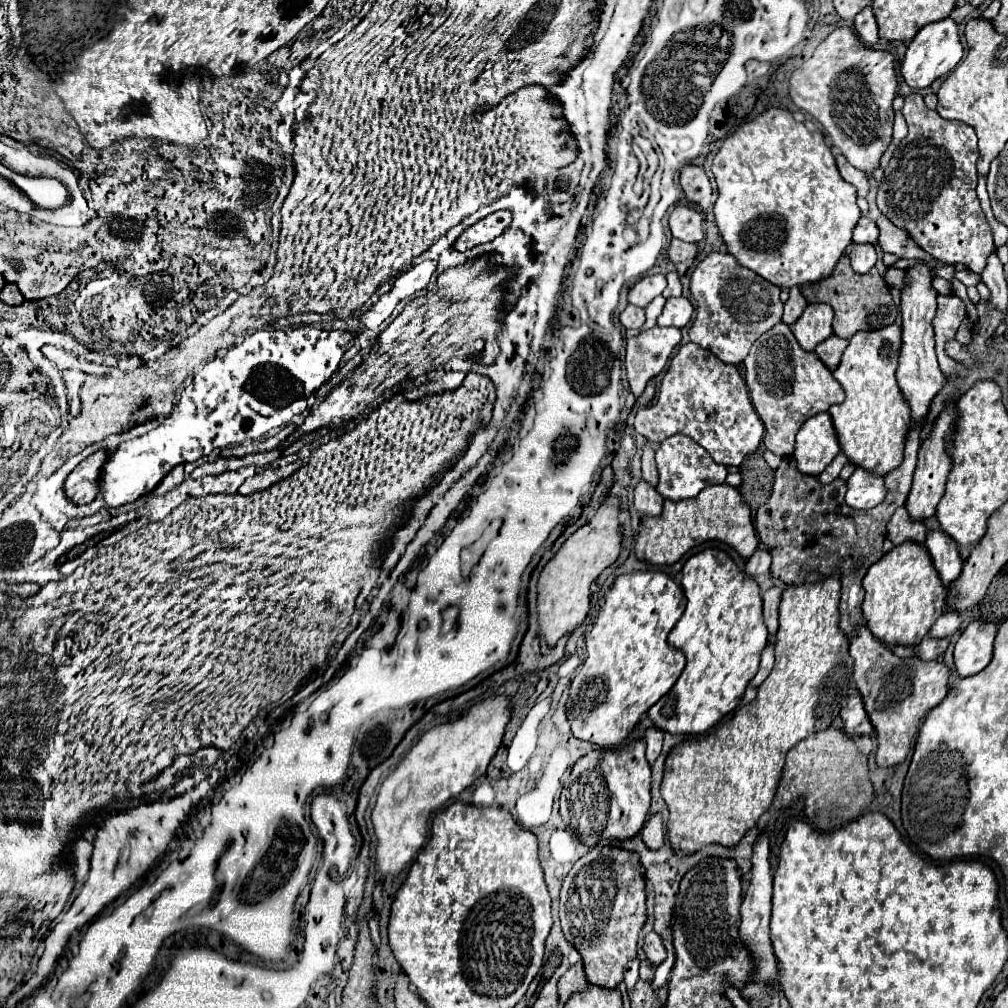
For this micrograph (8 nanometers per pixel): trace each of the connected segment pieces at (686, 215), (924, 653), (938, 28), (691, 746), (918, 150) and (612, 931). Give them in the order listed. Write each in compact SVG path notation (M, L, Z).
M677 205L669 217L669 227L673 237L689 243L699 243L705 237L701 221L703 221L703 215L699 211Z
M925 635L923 641L915 647L915 651L917 651L919 659L923 659L923 661L933 661L933 659L937 659L937 657L941 657L941 655L945 653L947 645L949 645L947 639L935 639L935 637Z
M947 17L939 23L929 23L925 25L909 43L905 57L901 61L901 77L903 81L913 87L913 89L925 89L931 87L931 83L943 75L947 75L951 69L957 67L957 63L963 57L963 47L961 47L961 39L959 39L959 31L957 31L957 23Z
M839 577L823 579L803 587L791 585L785 589L779 607L779 631L775 635L777 661L771 675L759 685L755 701L741 707L715 731L679 743L667 755L661 795L669 809L667 839L679 857L693 855L709 843L733 847L751 827L755 827L757 819L769 809L773 801L787 751L805 737L827 729L839 715L841 703L849 695L853 673L849 667L851 655L847 647L849 639L839 627Z
M919 93L905 97L901 113L907 121L909 133L899 143L889 165L883 169L883 181L877 187L877 207L895 227L907 229L911 237L917 241L917 245L925 249L931 257L945 261L949 265L963 263L969 271L981 273L987 261L987 253L995 251L995 245L991 237L991 227L979 207L979 199L975 193L975 163L979 155L975 131L969 125L963 125L961 121L943 121L937 111L925 107L923 97Z
M593 847L581 857L561 887L561 929L565 939L579 951L589 985L617 989L623 981L623 969L637 957L637 937L645 925L645 879L635 853L611 853L611 847Z

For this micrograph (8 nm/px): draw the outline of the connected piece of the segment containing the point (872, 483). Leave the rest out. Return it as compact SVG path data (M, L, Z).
M855 469L855 473L847 479L847 495L845 503L853 509L871 509L879 505L887 495L883 477L871 477L871 473L863 473L863 469Z

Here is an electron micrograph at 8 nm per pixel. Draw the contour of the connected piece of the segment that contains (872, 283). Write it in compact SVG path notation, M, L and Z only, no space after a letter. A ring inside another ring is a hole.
M841 257L831 277L815 283L815 285L803 285L801 287L803 297L809 303L827 303L831 305L835 317L833 317L833 333L843 339L851 339L857 331L875 331L883 329L891 323L895 323L897 309L891 299L889 287L885 279L879 275L879 271L873 267L869 273L859 275L851 269L849 257Z

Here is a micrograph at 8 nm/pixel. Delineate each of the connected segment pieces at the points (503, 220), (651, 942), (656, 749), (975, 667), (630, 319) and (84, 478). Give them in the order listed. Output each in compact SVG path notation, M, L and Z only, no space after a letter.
M495 211L487 217L483 217L479 223L467 227L467 231L461 233L459 241L453 243L453 249L455 251L467 251L467 249L473 249L475 245L489 243L495 237L499 237L507 229L509 223L511 223L509 211Z
M653 931L647 933L643 951L645 951L645 955L647 955L647 959L649 959L649 963L651 963L653 967L661 965L661 963L665 961L665 957L667 957L667 951L665 951L665 945L663 945L661 937L659 937L657 933L653 933Z
M649 727L645 731L645 743L647 743L647 761L649 765L655 763L655 759L661 753L661 745L663 745L663 731L657 727Z
M971 621L955 643L953 659L959 677L971 677L983 671L993 657L993 641L997 627L987 621Z
M627 305L621 315L619 315L619 321L625 329L639 329L643 323L645 323L645 311L635 307L635 305Z
M101 449L89 455L85 461L81 461L67 477L67 497L79 501L79 505L93 501L101 487L101 473L103 473L103 465L107 463L107 457L109 451Z

